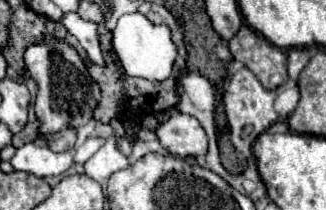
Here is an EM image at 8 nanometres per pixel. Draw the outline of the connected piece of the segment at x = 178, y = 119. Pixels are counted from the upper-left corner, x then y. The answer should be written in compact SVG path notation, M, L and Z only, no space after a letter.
M174 110L168 120L156 128L160 144L174 156L202 156L206 152L206 134L200 122Z

